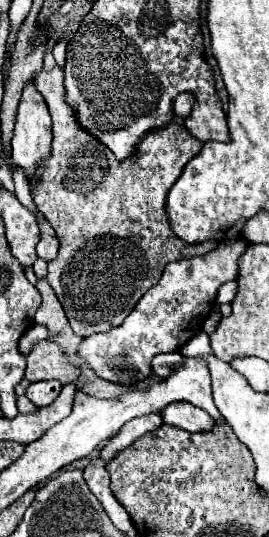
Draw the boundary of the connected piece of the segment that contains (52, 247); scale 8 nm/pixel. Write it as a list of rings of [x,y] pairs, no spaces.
[[[38,215],[38,219],[42,221],[42,223],[40,223],[42,237],[40,237],[40,243],[38,243],[36,251],[38,251],[38,257],[40,257],[40,259],[52,261],[52,259],[56,257],[56,253],[58,253],[58,239],[56,239],[56,233],[52,231],[50,223],[48,223],[44,217],[40,217],[40,215]]]

